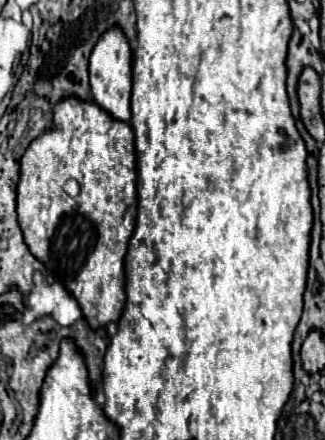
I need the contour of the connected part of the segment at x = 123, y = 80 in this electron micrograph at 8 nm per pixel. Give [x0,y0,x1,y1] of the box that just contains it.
[90,28,132,122]

